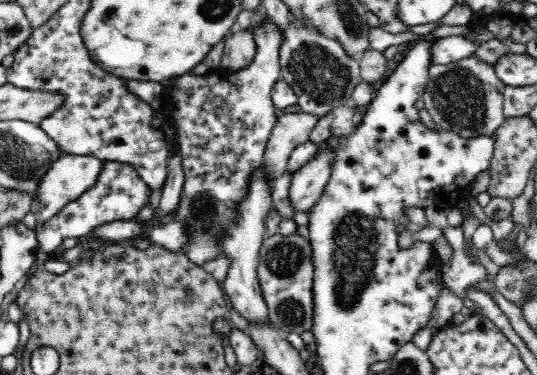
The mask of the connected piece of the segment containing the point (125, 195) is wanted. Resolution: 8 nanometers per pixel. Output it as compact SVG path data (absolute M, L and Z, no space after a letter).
M103 161L97 180L79 198L66 204L55 216L44 223L35 221L34 231L42 252L51 253L61 246L64 238L77 238L90 234L95 228L113 221L130 220L148 201L150 188L139 174L121 162Z

